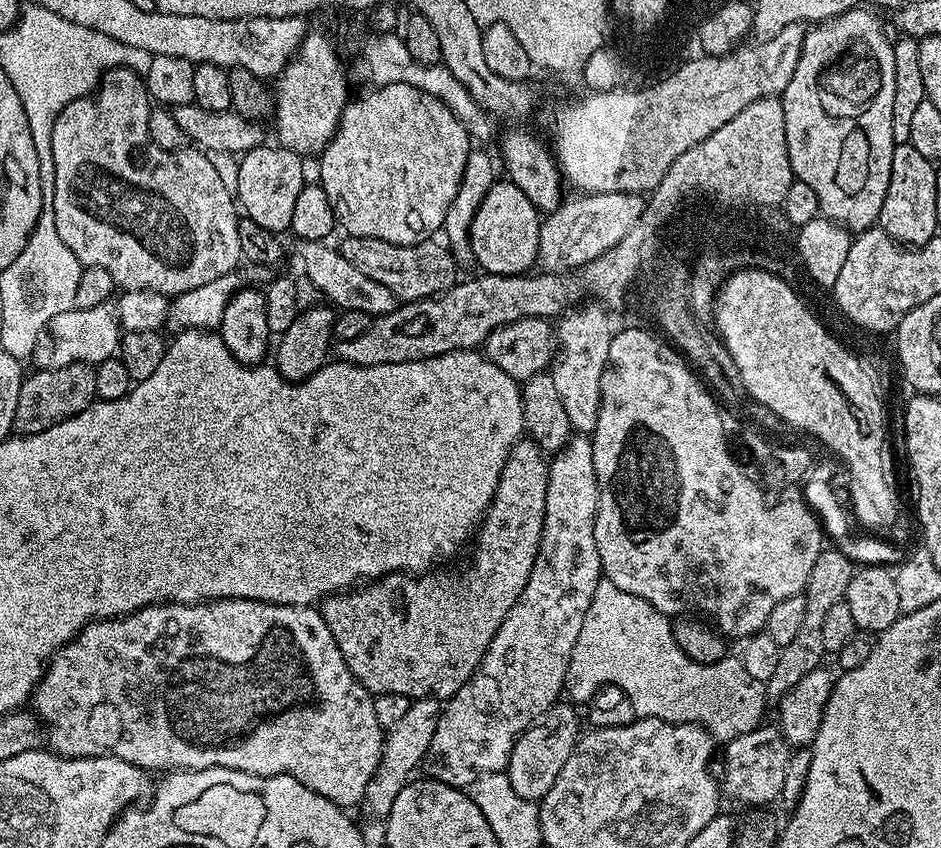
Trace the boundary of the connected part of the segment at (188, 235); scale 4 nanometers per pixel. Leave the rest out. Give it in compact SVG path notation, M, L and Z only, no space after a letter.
M121 66L119 68L110 68L104 73L102 77L102 83L99 85L98 91L91 96L83 96L78 98L74 102L65 106L60 113L58 118L54 122L52 127L52 157L54 158L54 202L53 202L53 212L54 212L54 226L58 226L58 235L61 236L62 242L66 242L66 246L70 246L70 250L74 254L74 258L80 260L81 265L87 266L89 268L105 268L110 270L110 278L114 278L117 289L120 290L154 290L155 292L160 292L164 296L169 298L175 298L180 296L186 290L194 290L198 286L206 286L206 282L214 282L214 278L222 278L222 274L230 274L236 271L238 265L241 263L242 257L240 255L239 248L239 238L238 238L238 224L240 216L238 215L238 204L234 199L233 189L230 187L226 181L220 177L220 172L218 169L212 165L213 157L211 155L205 154L203 151L197 150L195 147L189 146L186 148L180 148L177 152L171 152L170 150L162 150L158 146L154 146L151 140L148 139L148 119L152 113L153 105L150 103L150 97L148 95L148 89L146 87L146 80L143 75L140 76L135 67L132 66Z

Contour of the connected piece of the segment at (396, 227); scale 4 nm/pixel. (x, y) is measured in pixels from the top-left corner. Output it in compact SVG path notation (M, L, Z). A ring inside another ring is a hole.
M385 84L372 91L376 92L366 93L361 100L351 99L347 107L344 108L334 138L324 147L323 152L319 153L320 176L318 176L318 183L326 190L326 198L330 198L330 206L336 215L337 225L341 229L345 228L343 231L347 235L369 236L402 246L421 244L424 240L433 239L443 229L444 219L450 210L450 202L454 202L454 196L458 194L458 188L462 182L462 170L466 170L466 158L474 151L474 140L469 136L462 121L445 104L438 102L438 98L434 98L434 94L426 94L414 86L405 84Z

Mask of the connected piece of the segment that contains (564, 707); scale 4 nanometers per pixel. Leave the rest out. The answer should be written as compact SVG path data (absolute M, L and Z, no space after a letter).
M568 702L551 704L543 714L533 720L532 725L523 734L516 737L506 769L510 786L514 786L514 794L539 802L548 793L550 786L554 786L554 778L558 778L562 766L566 766L566 758L570 758L582 732L575 711L577 712L577 709Z

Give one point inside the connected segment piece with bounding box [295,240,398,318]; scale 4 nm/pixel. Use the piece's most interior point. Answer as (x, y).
(343, 286)

